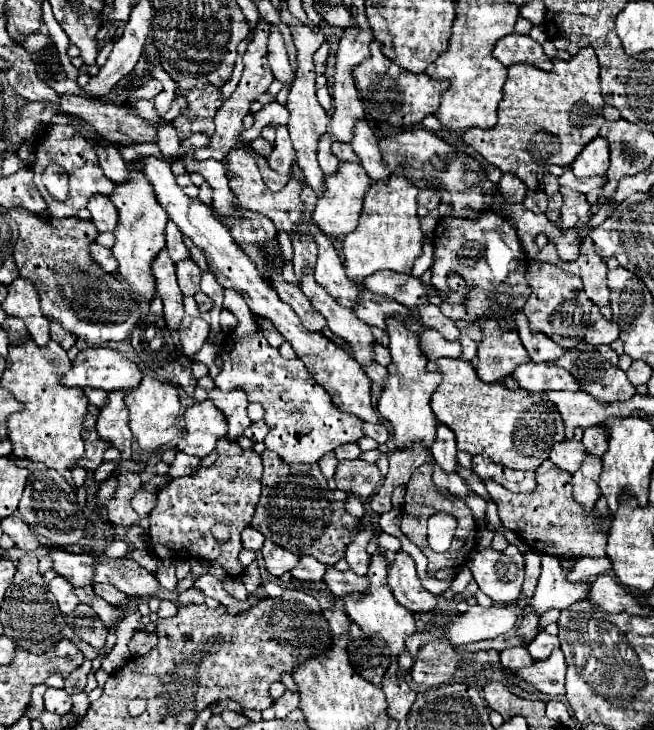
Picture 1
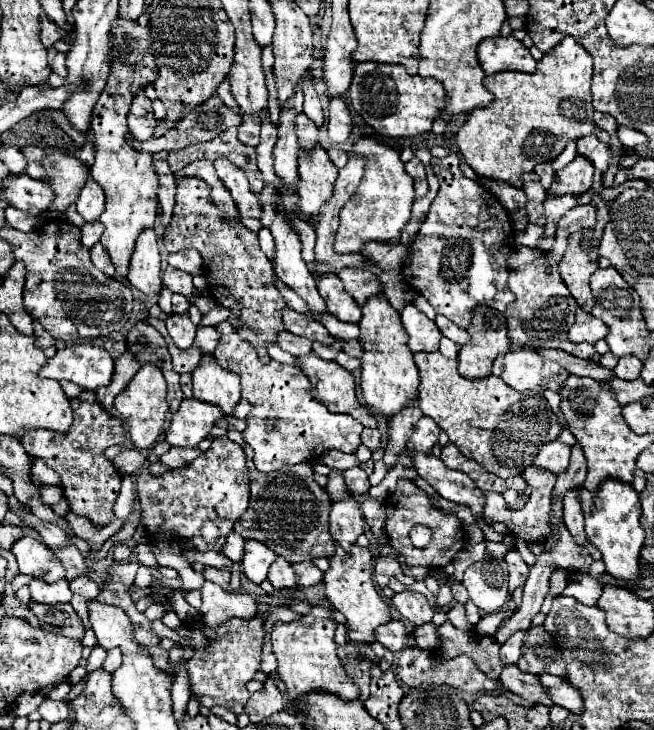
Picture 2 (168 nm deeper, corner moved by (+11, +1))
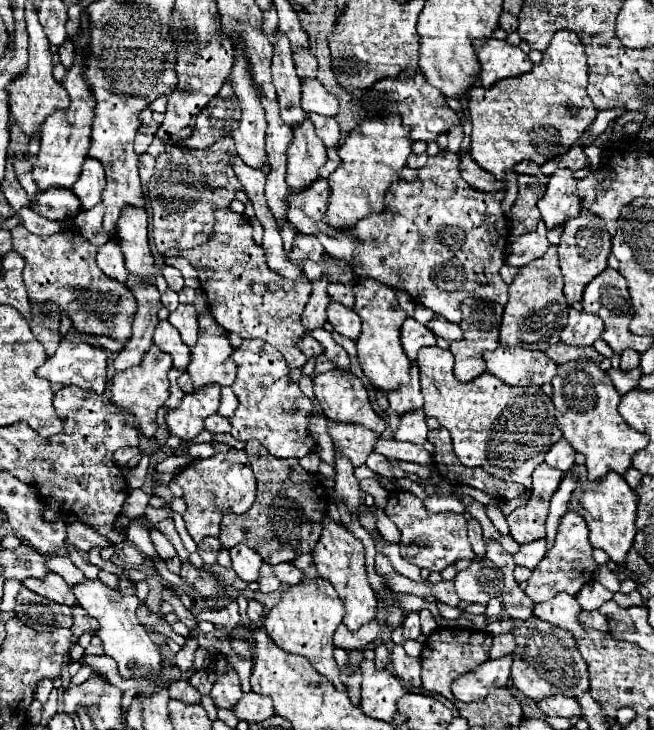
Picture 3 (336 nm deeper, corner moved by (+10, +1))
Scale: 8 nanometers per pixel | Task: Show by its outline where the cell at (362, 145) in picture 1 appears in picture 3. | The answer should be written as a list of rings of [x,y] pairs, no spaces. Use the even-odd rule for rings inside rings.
[[[316,78],[302,80],[302,110],[306,114],[320,114],[320,116],[334,116],[338,112],[336,96],[328,94]]]

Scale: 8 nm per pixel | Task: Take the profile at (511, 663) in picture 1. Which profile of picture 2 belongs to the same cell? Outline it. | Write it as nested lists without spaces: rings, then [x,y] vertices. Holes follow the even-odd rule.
[[[507,664],[499,676],[499,680],[503,682],[505,688],[509,688],[511,692],[523,696],[527,702],[531,704],[543,704],[543,706],[553,706],[553,702],[549,700],[547,692],[541,688],[537,676],[525,674],[519,670],[517,664]]]

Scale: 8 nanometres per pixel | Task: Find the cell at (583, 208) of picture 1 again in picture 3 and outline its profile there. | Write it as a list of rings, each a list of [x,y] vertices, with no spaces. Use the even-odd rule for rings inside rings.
[[[540,222],[536,232],[524,234],[518,238],[512,238],[506,246],[506,258],[504,262],[514,268],[522,268],[528,262],[540,258],[548,250],[548,240],[546,240],[546,226]]]

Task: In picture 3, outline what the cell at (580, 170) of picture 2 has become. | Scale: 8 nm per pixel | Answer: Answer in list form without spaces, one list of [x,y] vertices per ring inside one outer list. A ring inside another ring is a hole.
[[[556,170],[550,176],[550,182],[546,186],[546,194],[538,200],[538,210],[542,214],[542,220],[548,230],[564,224],[570,218],[576,218],[580,214],[580,200],[574,194],[576,188],[576,178],[572,172]]]

